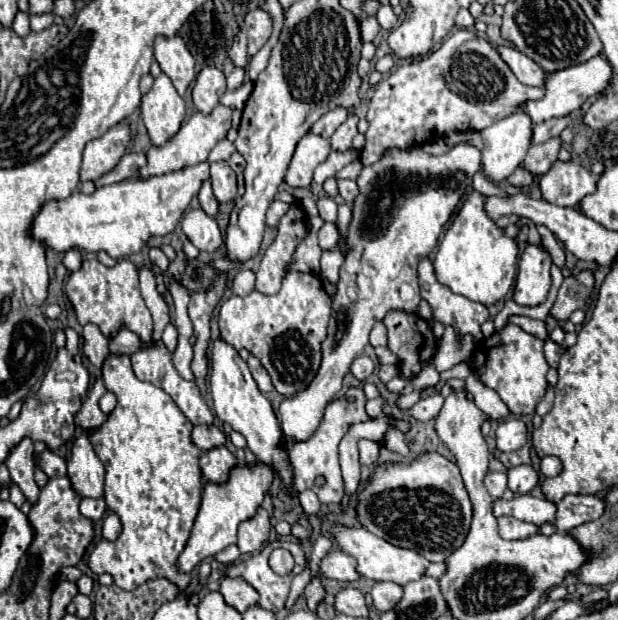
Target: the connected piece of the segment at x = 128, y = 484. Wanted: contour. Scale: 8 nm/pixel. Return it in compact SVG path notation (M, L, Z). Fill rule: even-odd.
M108 354L102 366L102 380L106 390L116 396L118 404L98 428L90 430L90 442L96 456L106 468L104 500L108 508L118 514L124 528L114 542L100 540L94 546L88 558L88 566L98 576L104 572L112 574L114 584L118 584L122 590L134 590L152 578L166 578L168 582L178 586L180 592L184 592L190 582L190 576L178 572L176 558L188 542L202 500L202 474L198 466L200 450L190 438L194 424L184 416L184 412L162 388L150 382L142 382L134 376L130 356L126 354Z

